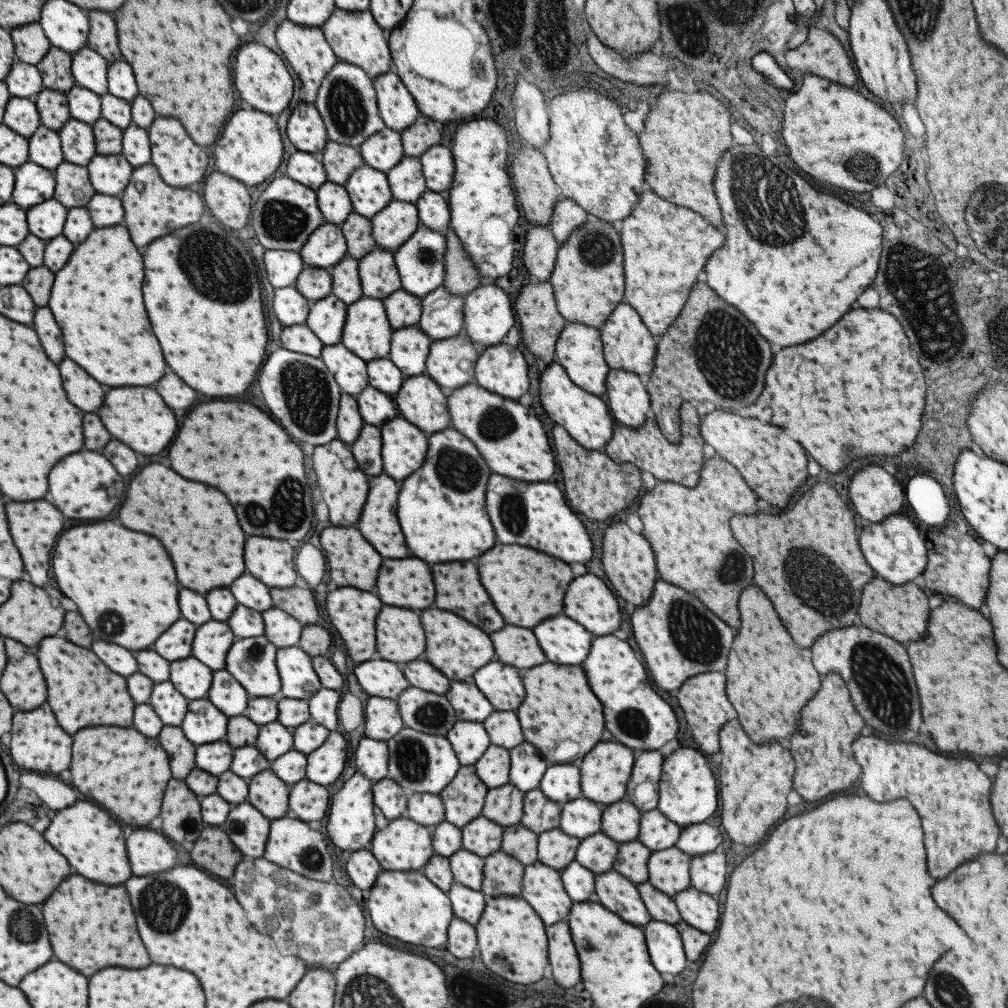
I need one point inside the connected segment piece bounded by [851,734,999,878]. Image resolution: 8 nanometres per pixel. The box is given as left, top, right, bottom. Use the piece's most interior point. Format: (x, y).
(950, 795)

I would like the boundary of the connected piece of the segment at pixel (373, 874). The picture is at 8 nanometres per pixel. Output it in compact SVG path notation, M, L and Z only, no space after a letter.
M367 850L351 852L349 860L345 863L345 874L351 880L351 884L361 890L367 890L369 886L373 886L379 872L382 872L382 868Z

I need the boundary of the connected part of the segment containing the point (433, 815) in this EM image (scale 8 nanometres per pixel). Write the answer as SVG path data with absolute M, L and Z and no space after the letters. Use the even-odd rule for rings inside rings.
M408 793L405 815L409 820L431 826L431 829L444 820L444 810L439 795L429 793Z

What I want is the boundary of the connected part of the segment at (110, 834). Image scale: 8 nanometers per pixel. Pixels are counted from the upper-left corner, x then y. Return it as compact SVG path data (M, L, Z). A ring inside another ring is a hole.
M75 802L73 806L59 810L45 828L43 838L53 848L57 848L61 856L65 856L67 864L75 870L75 874L81 874L89 880L95 878L95 882L103 884L121 884L131 876L119 824L93 804Z

